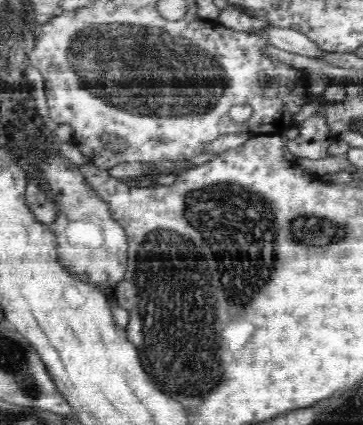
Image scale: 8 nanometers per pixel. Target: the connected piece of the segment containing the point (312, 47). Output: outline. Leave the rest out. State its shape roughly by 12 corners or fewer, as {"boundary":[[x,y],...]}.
{"boundary":[[289,28],[261,33],[279,49],[317,59],[326,51],[307,34]]}

